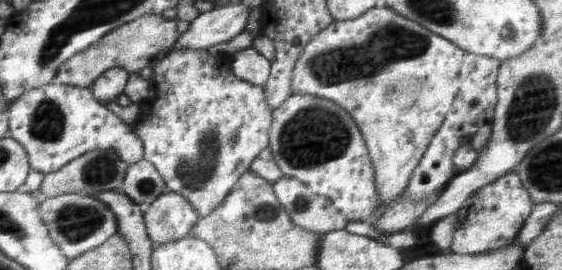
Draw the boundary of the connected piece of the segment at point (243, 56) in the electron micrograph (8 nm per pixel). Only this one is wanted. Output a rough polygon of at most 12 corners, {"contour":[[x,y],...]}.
{"contour":[[256,48],[233,54],[240,79],[265,85],[272,63]]}

